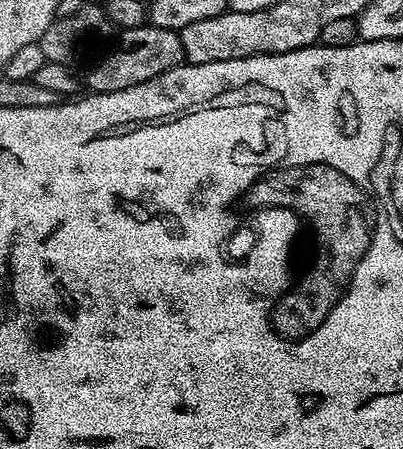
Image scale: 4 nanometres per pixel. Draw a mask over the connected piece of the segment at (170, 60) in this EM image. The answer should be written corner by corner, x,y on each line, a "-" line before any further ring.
145,23
133,29
123,30
119,36
116,46
88,73
88,85
92,93
122,91
126,87
146,83
166,71
178,68
184,61
182,39
177,30

